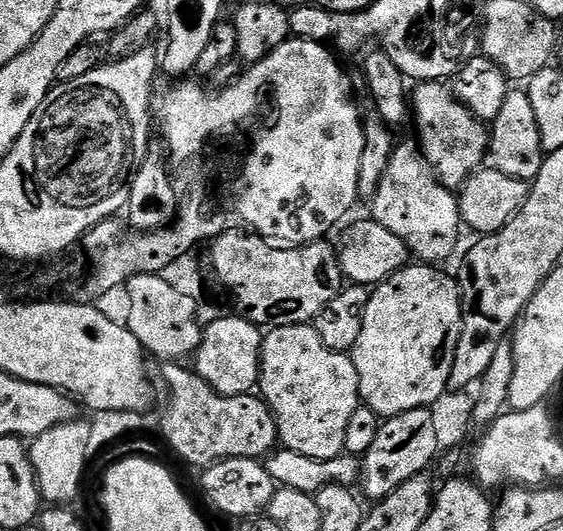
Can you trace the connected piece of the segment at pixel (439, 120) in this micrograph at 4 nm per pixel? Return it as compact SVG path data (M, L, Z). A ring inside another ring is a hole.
M426 81L422 87L422 139L421 146L424 148L426 164L430 166L430 172L438 178L445 187L451 189L461 188L462 184L479 170L487 162L490 136L487 124L481 119L474 118L473 113L459 103L454 97L454 92L445 82Z

